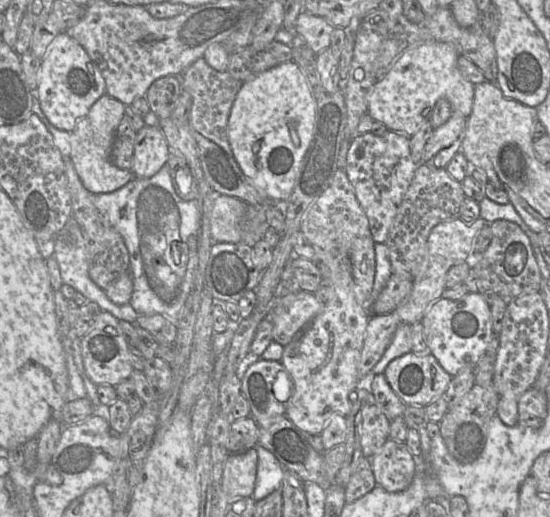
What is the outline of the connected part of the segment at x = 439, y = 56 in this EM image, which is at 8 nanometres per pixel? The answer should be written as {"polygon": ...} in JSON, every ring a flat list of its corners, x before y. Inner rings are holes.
{"polygon":[[425,42,407,48,394,62,386,76,376,82,367,96,367,114,383,123,390,131,410,138,426,122,429,122,438,99,449,101,452,111,469,117,474,102,474,84,459,71,456,48,444,42]]}

